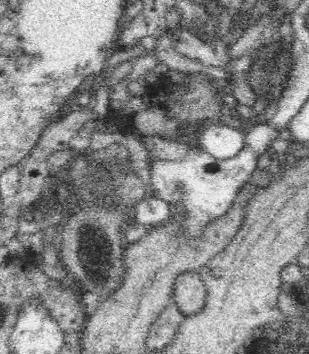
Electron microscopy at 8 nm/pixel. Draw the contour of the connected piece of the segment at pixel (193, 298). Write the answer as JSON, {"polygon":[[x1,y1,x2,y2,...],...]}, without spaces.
{"polygon":[[202,271,182,272,182,274,178,276,178,280,174,282,174,292,171,301,178,305,178,308,180,308,180,311,182,311,185,316,196,314,204,308,207,290,201,275]]}

